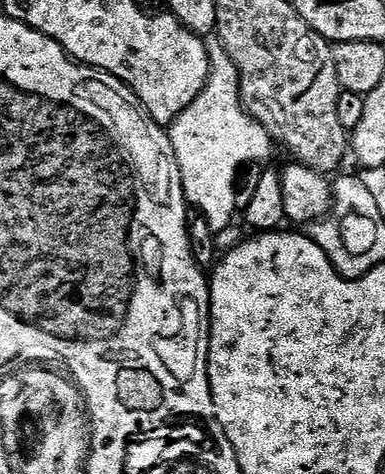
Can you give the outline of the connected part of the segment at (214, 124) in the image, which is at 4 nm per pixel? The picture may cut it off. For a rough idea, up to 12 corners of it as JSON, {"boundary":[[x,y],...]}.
{"boundary":[[206,42],[209,79],[168,128],[187,203],[216,236],[242,167],[273,138],[241,104],[239,70]]}

